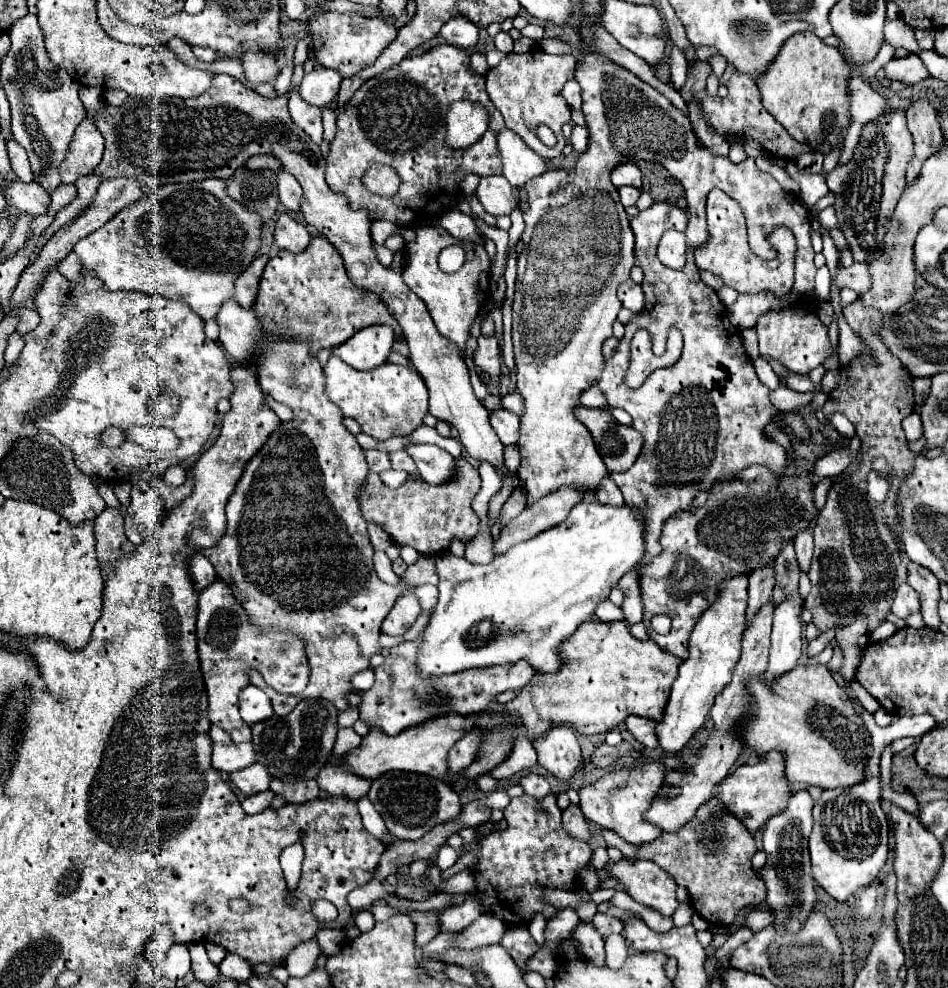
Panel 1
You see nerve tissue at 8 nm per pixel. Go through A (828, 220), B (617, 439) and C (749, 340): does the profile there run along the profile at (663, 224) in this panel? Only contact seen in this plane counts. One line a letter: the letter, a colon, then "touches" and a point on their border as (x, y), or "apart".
A: apart
B: touches (638, 454)
C: touches (744, 347)

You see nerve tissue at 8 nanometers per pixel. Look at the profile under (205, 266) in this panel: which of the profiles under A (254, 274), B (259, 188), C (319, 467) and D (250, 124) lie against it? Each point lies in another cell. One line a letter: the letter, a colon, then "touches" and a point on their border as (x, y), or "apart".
A: touches (239, 275)
B: touches (241, 203)
C: touches (222, 305)
D: touches (188, 182)

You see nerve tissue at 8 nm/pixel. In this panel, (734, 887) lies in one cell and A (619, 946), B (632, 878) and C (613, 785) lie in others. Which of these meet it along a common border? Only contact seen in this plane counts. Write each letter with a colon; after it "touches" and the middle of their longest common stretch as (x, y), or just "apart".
A: apart
B: touches (660, 867)
C: touches (627, 841)

